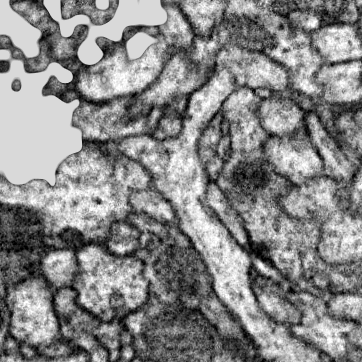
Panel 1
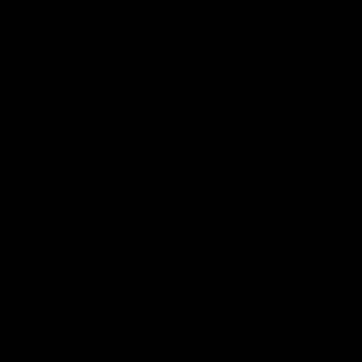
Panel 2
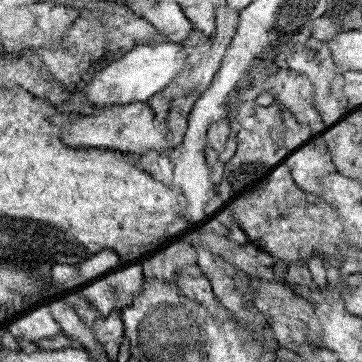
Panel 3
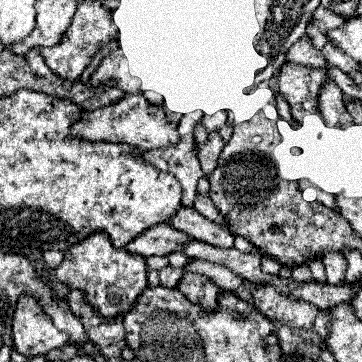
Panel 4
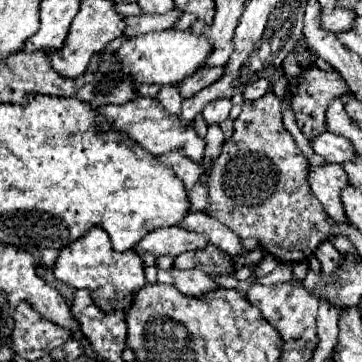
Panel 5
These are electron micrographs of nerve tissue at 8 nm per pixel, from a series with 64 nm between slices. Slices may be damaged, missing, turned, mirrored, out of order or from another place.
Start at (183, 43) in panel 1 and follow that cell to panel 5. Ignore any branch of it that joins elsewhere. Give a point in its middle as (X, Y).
(154, 0)

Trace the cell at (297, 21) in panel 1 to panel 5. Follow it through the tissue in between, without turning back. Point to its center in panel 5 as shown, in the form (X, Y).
(337, 21)

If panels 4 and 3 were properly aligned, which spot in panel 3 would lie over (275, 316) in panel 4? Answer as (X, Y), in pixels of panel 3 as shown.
(271, 309)

